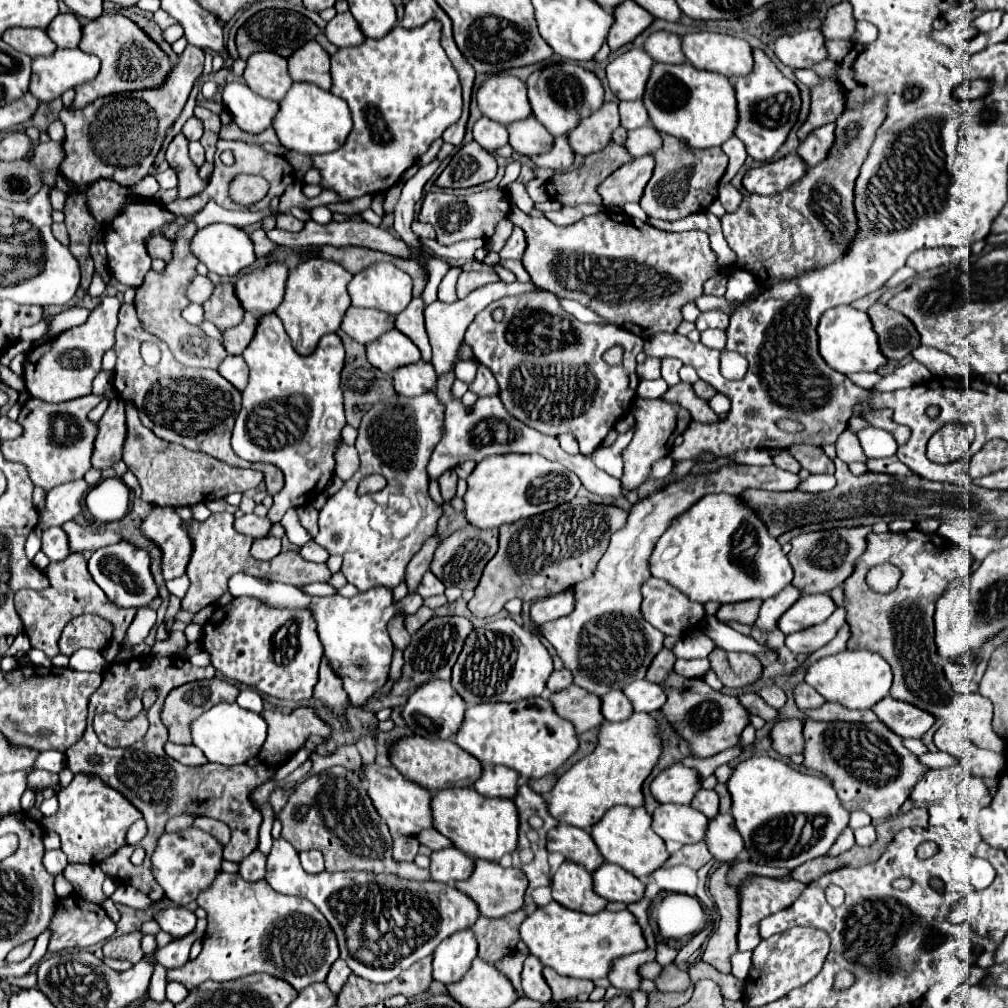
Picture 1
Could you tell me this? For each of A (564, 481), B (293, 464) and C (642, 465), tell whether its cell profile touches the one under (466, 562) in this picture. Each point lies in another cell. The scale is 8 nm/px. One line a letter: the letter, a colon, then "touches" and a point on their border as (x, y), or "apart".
A: touches (482, 528)
B: apart
C: apart

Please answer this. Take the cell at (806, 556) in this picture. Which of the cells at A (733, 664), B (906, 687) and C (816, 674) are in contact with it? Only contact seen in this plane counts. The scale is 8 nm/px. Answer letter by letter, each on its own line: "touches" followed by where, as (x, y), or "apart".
A: apart
B: touches (856, 559)
C: apart

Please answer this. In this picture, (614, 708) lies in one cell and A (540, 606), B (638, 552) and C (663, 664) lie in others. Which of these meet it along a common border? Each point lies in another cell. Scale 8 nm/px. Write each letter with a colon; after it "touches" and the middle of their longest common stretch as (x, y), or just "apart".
A: apart
B: touches (611, 691)
C: apart

